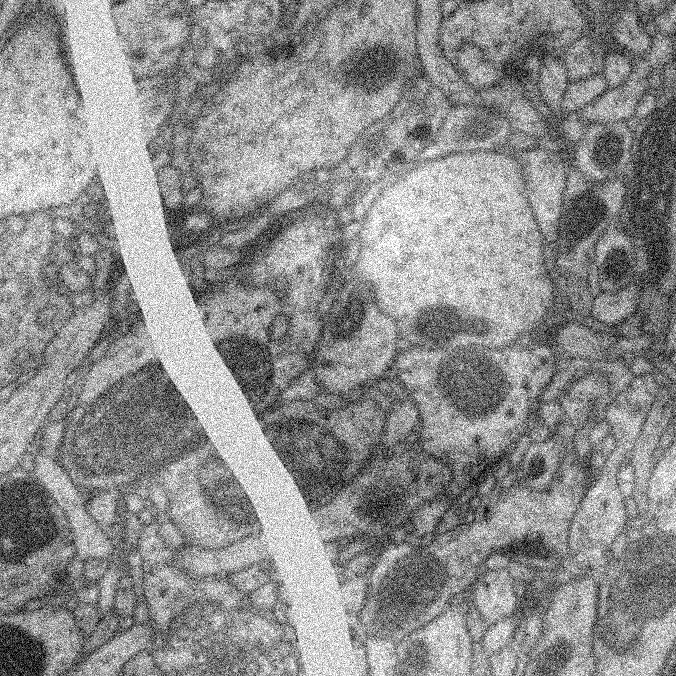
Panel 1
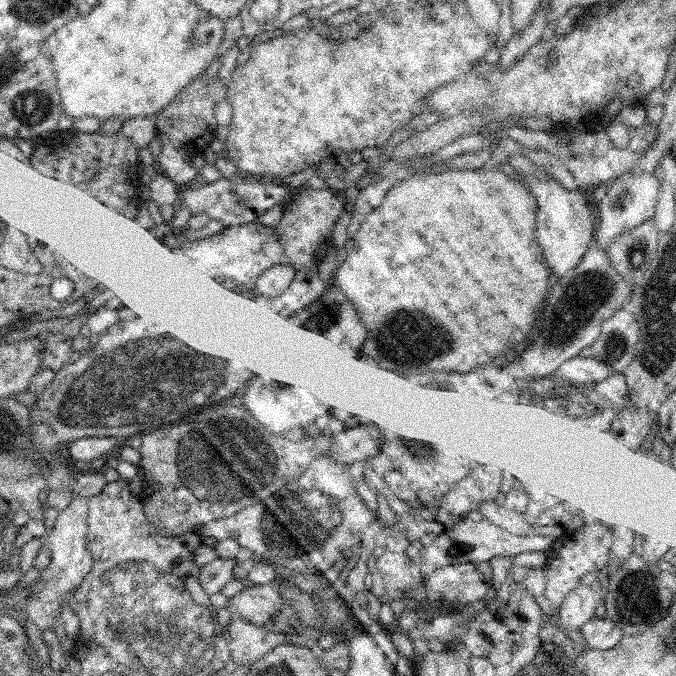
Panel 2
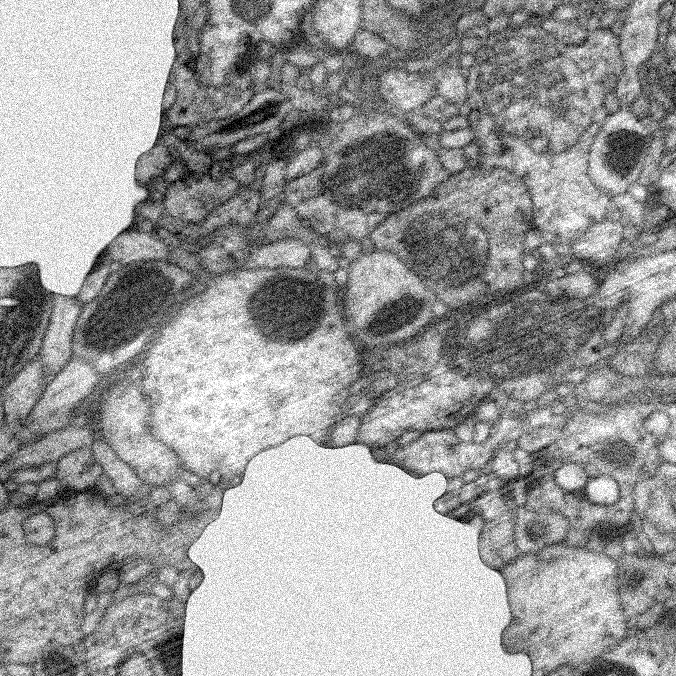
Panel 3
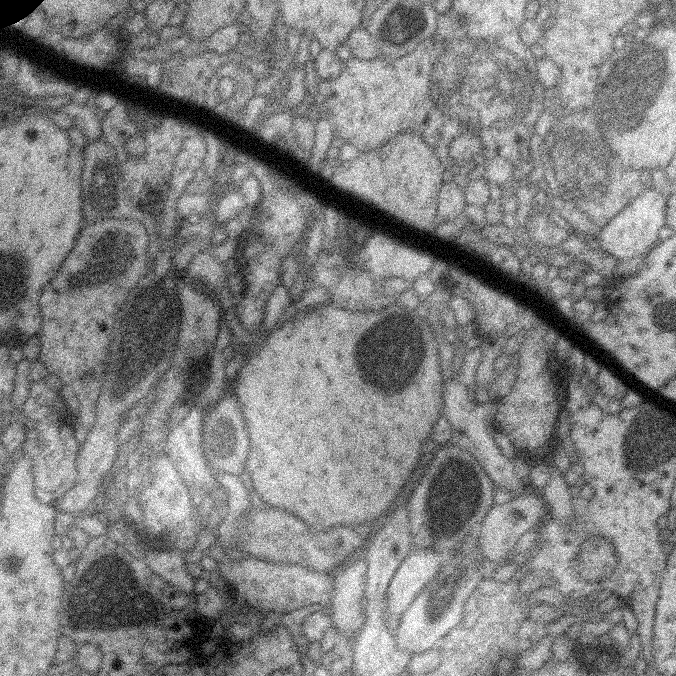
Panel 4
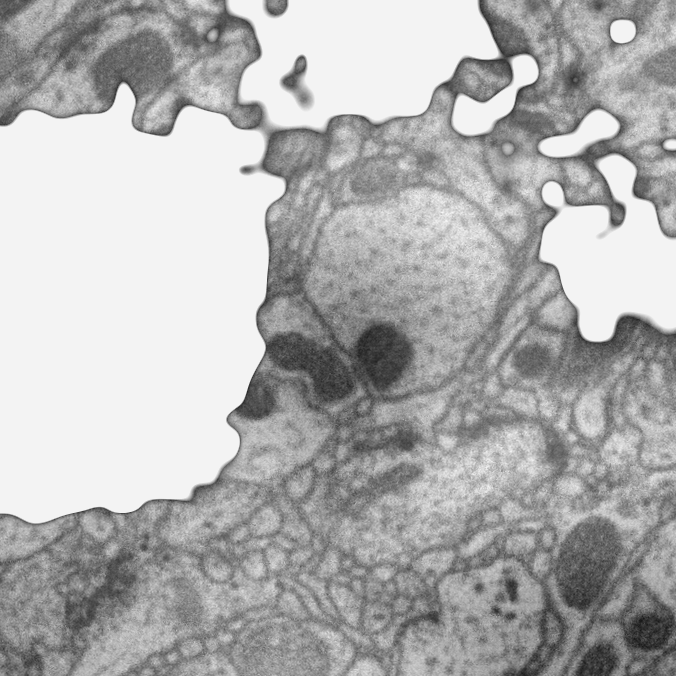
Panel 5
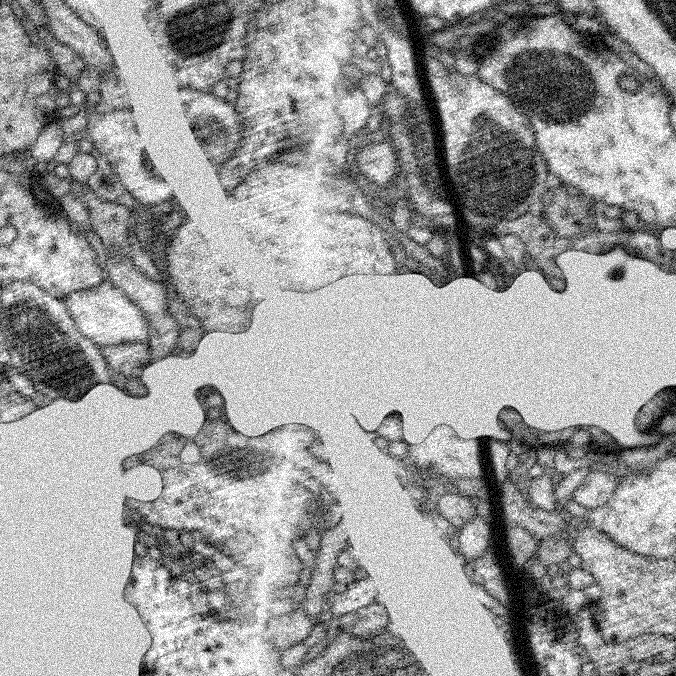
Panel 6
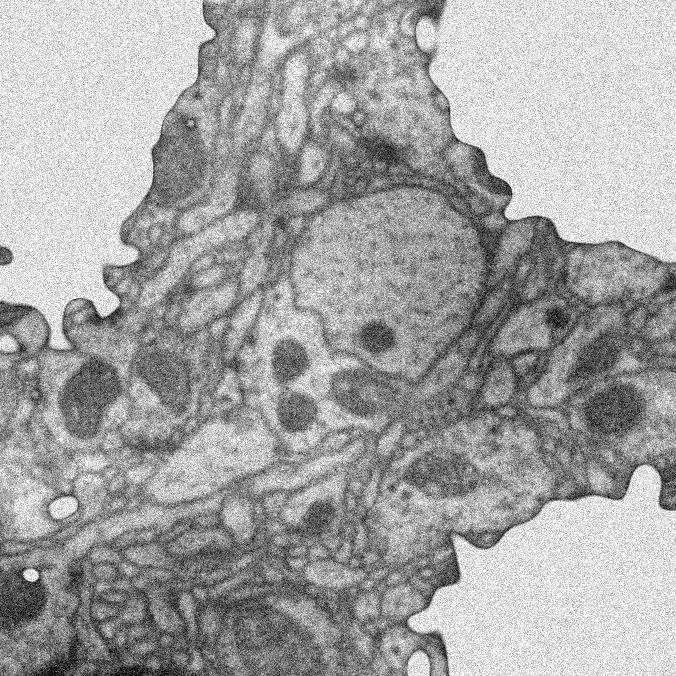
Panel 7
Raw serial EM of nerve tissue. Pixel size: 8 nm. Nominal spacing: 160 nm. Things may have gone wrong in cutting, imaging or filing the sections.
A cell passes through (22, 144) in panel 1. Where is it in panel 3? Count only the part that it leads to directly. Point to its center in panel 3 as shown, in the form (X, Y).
(559, 607)

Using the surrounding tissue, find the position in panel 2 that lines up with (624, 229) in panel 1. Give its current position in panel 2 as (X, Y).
(638, 305)

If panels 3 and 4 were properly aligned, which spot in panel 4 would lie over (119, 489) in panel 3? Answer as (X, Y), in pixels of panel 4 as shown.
(281, 591)

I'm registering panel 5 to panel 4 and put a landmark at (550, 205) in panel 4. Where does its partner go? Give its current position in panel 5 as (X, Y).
(307, 611)

